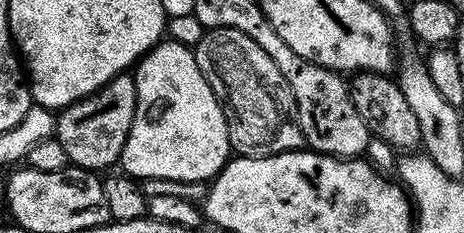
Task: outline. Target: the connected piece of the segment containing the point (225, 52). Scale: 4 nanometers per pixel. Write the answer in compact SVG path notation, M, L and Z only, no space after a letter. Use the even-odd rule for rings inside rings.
M237 29L207 30L207 32L203 34L201 41L194 46L196 62L198 63L198 67L200 68L200 70L202 70L202 72L206 74L213 73L214 77L214 72L216 72L217 78L215 77L215 80L218 82L218 85L218 80L220 80L221 86L219 85L219 88L222 90L222 104L224 107L224 114L226 115L226 119L228 120L228 144L230 146L231 152L241 157L273 157L274 155L278 155L279 153L295 153L305 148L304 136L302 135L300 124L298 123L298 119L296 118L296 100L294 99L294 95L290 91L287 79L285 79L282 75L282 71L280 70L278 61L275 61L275 59L272 58L266 50L264 50L264 48L265 46L261 44L261 42L250 39L246 36L246 34L244 34L242 31L238 31Z

